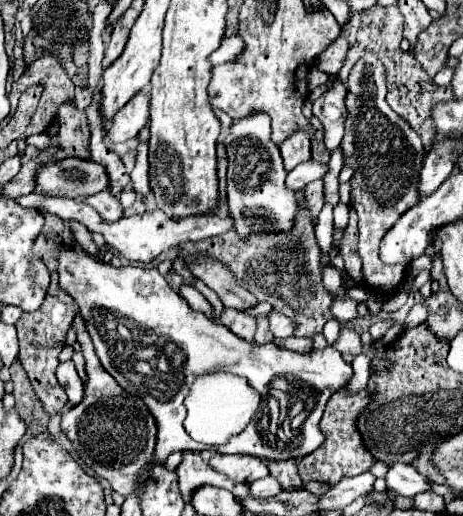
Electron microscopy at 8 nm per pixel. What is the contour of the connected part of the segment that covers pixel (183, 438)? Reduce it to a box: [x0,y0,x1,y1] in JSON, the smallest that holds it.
[59,244,353,460]

